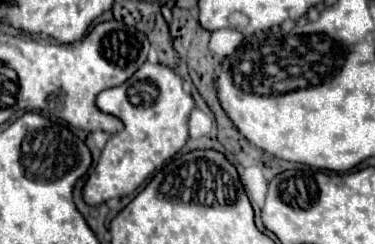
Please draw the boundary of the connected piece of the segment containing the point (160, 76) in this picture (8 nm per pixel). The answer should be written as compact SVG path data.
M144 62L144 66L124 84L100 92L96 106L98 110L120 118L124 130L110 136L96 168L90 172L82 188L86 204L102 204L110 198L132 194L154 170L172 158L188 140L186 120L194 108L194 100L182 90L182 80L172 68Z

